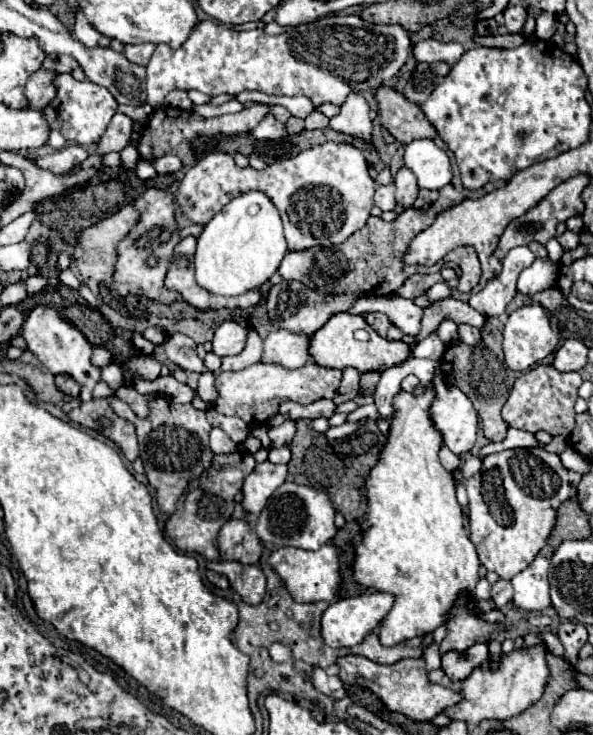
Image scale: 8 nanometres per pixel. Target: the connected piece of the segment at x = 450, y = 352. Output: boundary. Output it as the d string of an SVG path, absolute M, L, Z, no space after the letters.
M517 293L513 302L511 302L500 317L488 317L482 329L482 343L476 347L470 347L466 343L448 347L444 353L444 361L440 361L442 367L442 375L444 381L448 385L458 387L462 393L468 395L468 399L472 401L474 409L480 415L480 423L482 423L482 431L484 437L488 441L502 441L506 437L506 429L508 425L504 423L504 419L500 417L500 409L508 399L508 375L506 375L506 363L504 363L504 355L502 355L502 337L504 325L507 317L515 309L532 304L532 299L522 293Z

